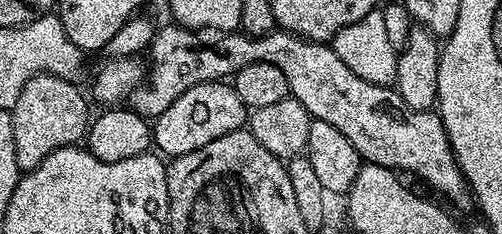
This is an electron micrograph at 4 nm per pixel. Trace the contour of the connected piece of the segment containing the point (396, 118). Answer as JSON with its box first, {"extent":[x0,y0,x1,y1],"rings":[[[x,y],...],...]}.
{"extent":[129,22,472,207],"rings":[[[167,22],[164,28],[156,27],[149,54],[151,69],[148,72],[146,69],[145,79],[136,83],[129,93],[129,107],[139,116],[154,118],[165,114],[165,110],[169,110],[169,106],[173,106],[185,90],[214,80],[223,82],[234,78],[253,62],[269,62],[269,66],[277,66],[277,70],[285,74],[290,99],[301,102],[314,119],[337,126],[337,130],[353,142],[360,161],[385,166],[399,174],[412,172],[457,207],[472,207],[471,189],[459,168],[438,111],[415,112],[405,106],[401,94],[394,87],[374,84],[353,74],[353,70],[337,58],[330,43],[304,40],[302,36],[282,30],[264,36],[247,36],[241,30],[198,32]]]}

